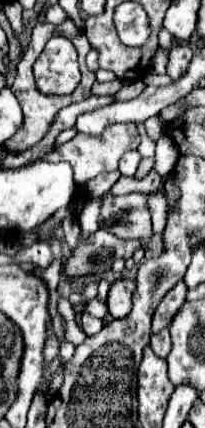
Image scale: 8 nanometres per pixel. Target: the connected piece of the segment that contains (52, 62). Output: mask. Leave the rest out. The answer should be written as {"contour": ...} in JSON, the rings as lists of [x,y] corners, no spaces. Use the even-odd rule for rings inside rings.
{"contour":[[[52,37],[44,49],[46,57],[46,93],[68,95],[80,83],[78,53],[66,37]]]}

